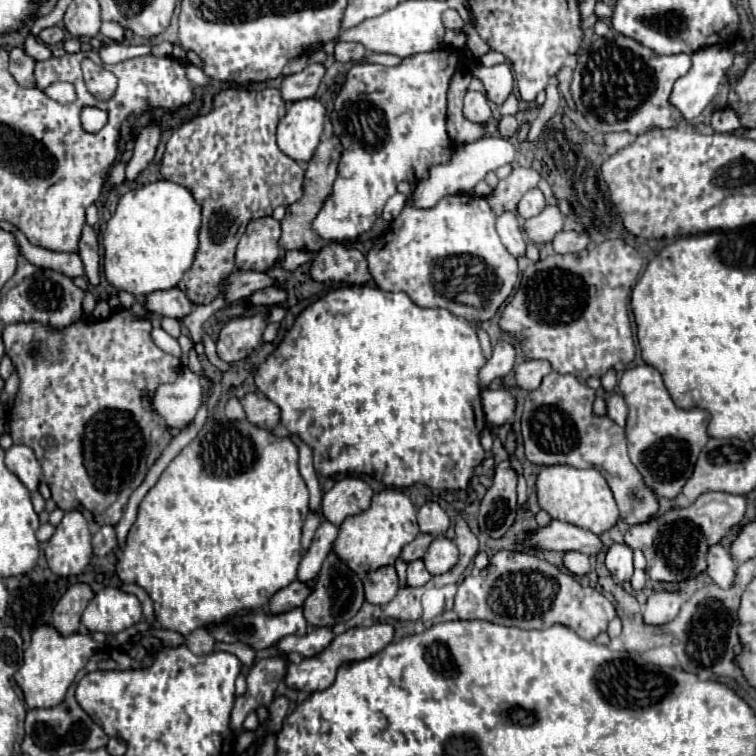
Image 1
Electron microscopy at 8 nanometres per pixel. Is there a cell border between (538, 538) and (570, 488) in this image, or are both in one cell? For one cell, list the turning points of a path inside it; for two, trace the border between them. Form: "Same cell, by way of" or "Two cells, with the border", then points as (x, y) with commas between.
Two cells, with the border (552, 519), (575, 524), (580, 526), (580, 528), (591, 530), (594, 534), (600, 535)

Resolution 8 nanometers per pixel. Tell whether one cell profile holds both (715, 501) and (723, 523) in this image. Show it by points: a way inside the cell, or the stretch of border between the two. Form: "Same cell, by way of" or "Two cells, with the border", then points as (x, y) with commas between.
Same cell, by way of (713, 514)

